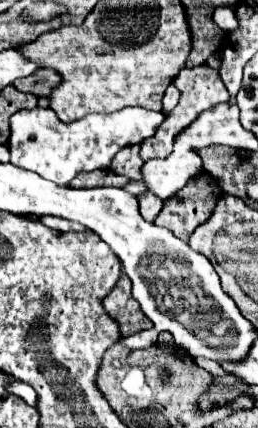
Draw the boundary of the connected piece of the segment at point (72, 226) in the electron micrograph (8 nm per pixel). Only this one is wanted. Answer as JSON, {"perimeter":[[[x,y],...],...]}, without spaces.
{"perimeter":[[[47,216],[47,218],[37,218],[37,220],[41,220],[45,226],[55,228],[55,230],[59,230],[59,232],[87,232],[87,228],[85,228],[85,226],[75,224],[75,222],[71,222],[71,220],[65,220],[65,218]]]}

